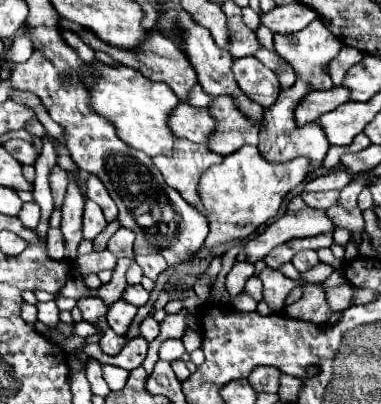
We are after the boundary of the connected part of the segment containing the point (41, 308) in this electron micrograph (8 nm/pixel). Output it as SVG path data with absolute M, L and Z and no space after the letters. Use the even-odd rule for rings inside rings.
M50 300L50 302L46 302L46 304L38 302L36 308L38 308L38 320L40 320L40 322L44 322L44 324L48 324L48 326L60 324L60 310L58 310L58 306L56 306L54 300Z

